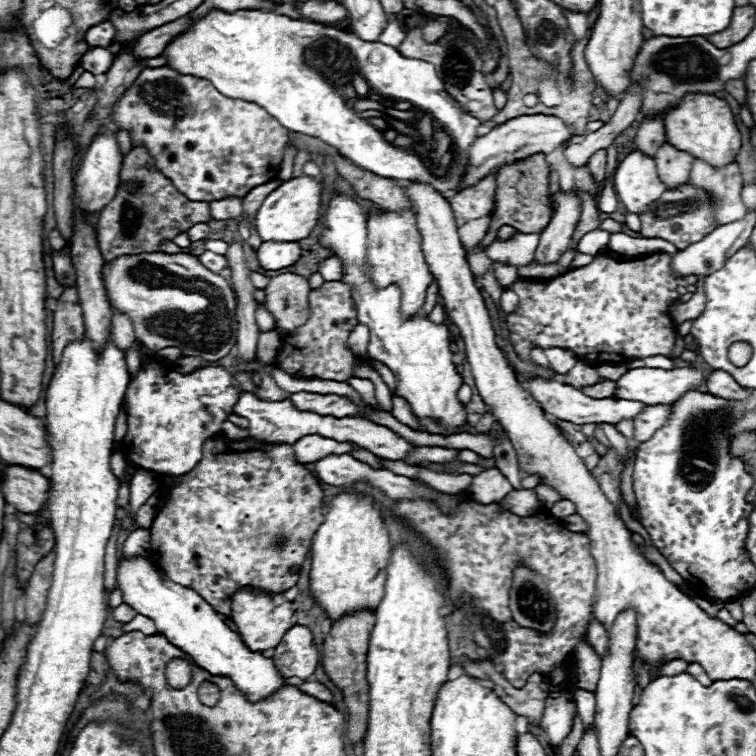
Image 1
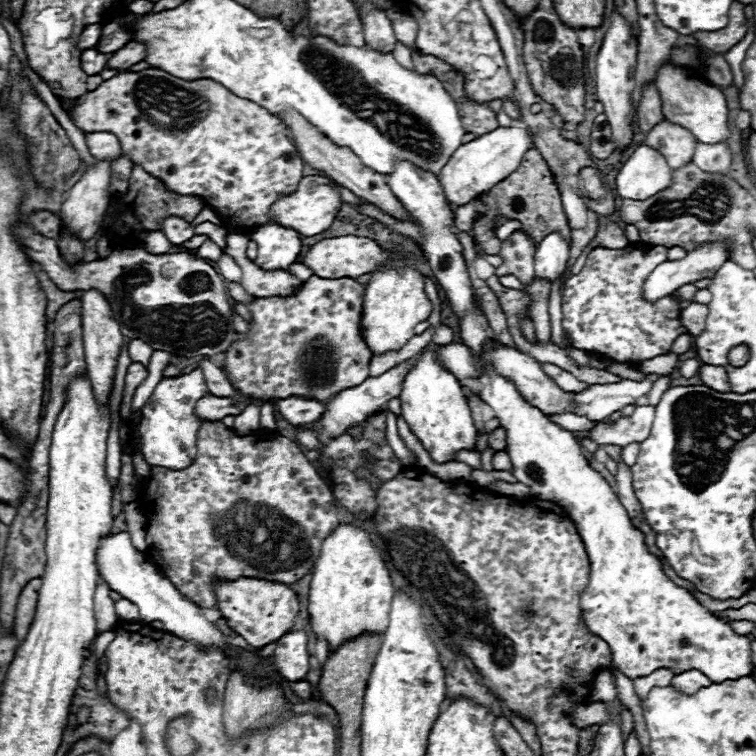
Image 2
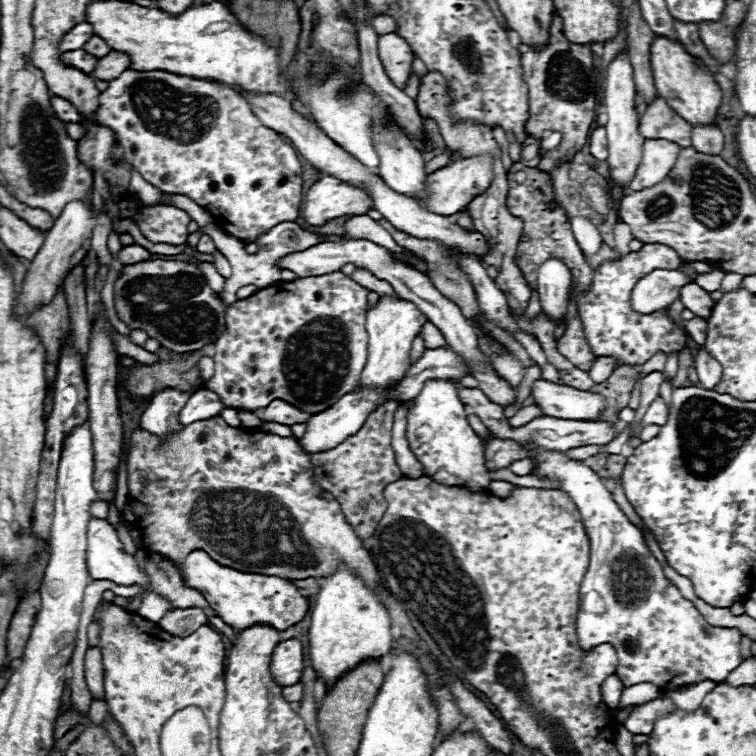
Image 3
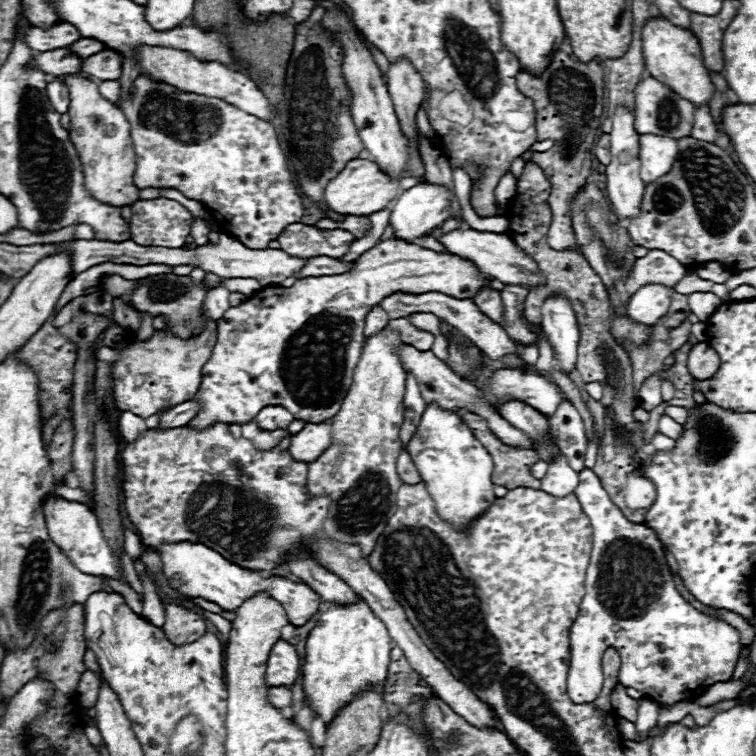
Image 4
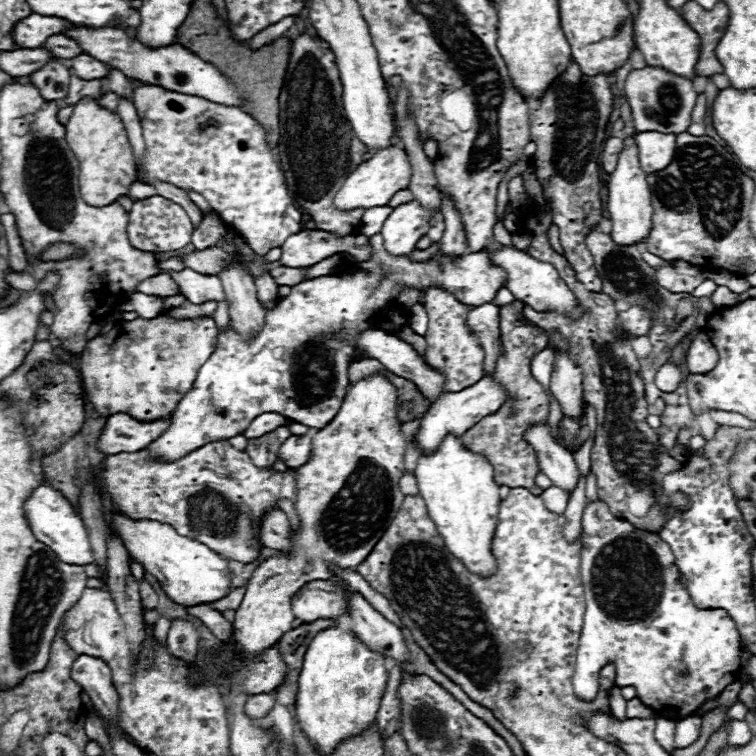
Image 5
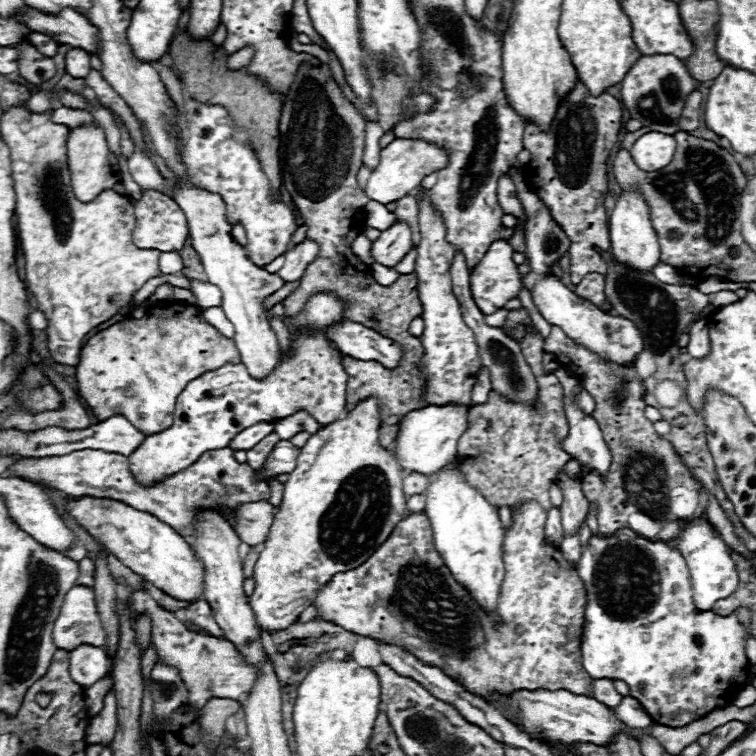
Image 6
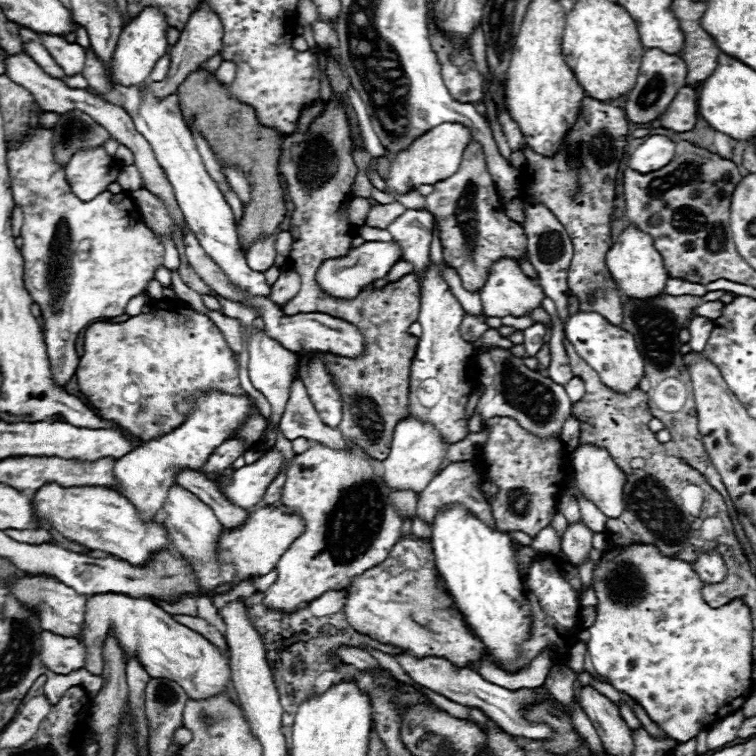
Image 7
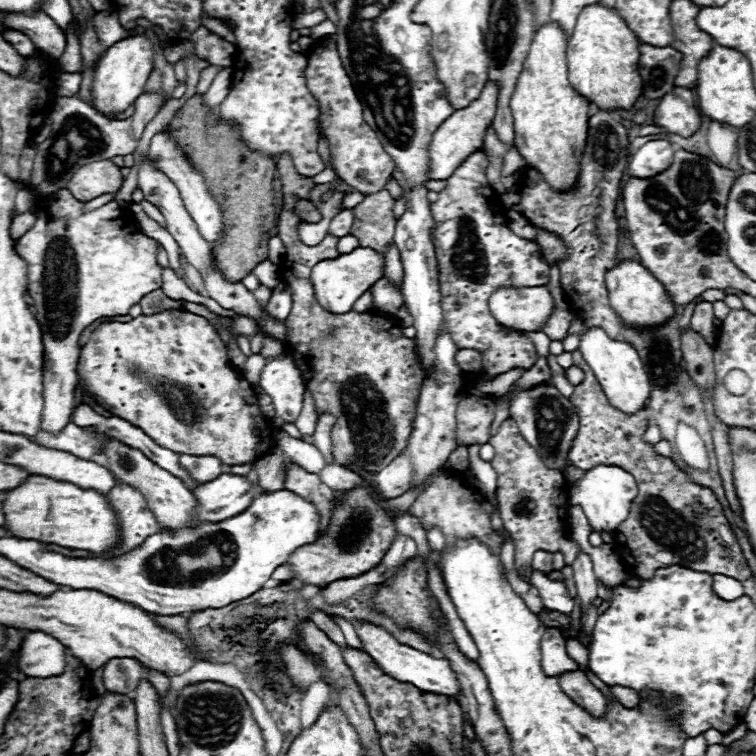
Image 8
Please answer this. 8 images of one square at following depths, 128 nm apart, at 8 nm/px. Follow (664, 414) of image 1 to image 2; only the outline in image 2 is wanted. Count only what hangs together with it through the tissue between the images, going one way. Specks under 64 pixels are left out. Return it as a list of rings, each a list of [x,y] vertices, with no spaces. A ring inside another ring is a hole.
[[[636,406],[630,418],[620,418],[614,426],[600,422],[590,432],[576,432],[578,436],[590,436],[598,444],[616,444],[628,446],[632,442],[642,442],[650,436],[654,422],[654,406]]]

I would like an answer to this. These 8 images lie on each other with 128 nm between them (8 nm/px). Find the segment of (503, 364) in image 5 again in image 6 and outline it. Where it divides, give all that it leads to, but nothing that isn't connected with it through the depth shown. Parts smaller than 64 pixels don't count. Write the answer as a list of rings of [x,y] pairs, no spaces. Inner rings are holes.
[[[526,308],[510,310],[504,322],[504,332],[524,326],[526,334],[518,342],[530,370],[538,380],[538,404],[530,408],[504,396],[490,392],[486,404],[474,406],[470,410],[470,426],[458,442],[456,460],[460,468],[468,474],[472,486],[480,488],[482,494],[498,508],[502,504],[514,506],[520,500],[536,500],[544,510],[550,508],[548,484],[556,478],[558,470],[570,460],[570,454],[564,452],[562,442],[568,436],[568,420],[562,410],[562,388],[554,374],[542,374],[542,354],[544,340],[540,334],[532,334],[530,316]]]

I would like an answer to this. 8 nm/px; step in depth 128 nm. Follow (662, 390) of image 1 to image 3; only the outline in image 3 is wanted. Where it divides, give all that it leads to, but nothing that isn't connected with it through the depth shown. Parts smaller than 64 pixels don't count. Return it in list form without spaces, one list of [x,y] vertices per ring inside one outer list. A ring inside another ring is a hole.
[[[536,380],[532,400],[542,406],[546,416],[568,420],[596,420],[606,410],[606,398],[594,392],[582,392],[564,384]]]

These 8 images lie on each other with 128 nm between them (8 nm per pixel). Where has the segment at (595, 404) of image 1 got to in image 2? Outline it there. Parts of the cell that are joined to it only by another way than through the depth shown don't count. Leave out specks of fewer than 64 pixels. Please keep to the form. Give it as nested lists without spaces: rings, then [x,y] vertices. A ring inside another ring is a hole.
[[[500,346],[500,348],[494,348],[494,350],[492,350],[492,362],[494,362],[496,370],[498,370],[502,376],[510,378],[510,380],[516,384],[516,388],[520,390],[520,394],[522,394],[530,404],[534,404],[536,408],[540,408],[546,416],[574,412],[574,400],[570,400],[570,394],[568,394],[566,390],[558,388],[558,384],[556,384],[550,376],[546,376],[546,374],[542,372],[542,366],[540,366],[536,360],[532,360],[530,356],[518,352],[518,350],[514,350],[514,348],[508,348],[508,346]]]

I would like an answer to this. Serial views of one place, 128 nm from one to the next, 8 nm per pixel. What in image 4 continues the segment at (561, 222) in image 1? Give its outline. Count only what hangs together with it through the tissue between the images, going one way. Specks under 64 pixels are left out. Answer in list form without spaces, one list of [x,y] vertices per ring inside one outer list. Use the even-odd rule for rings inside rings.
[[[550,296],[542,304],[542,330],[562,362],[562,372],[570,372],[576,364],[578,324],[572,304],[566,296]]]

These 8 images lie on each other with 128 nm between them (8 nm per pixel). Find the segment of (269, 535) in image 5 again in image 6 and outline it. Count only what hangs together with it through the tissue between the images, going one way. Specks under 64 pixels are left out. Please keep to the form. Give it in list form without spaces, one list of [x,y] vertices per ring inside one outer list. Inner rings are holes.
[[[268,500],[250,502],[238,510],[238,514],[232,520],[232,526],[242,542],[246,542],[248,546],[256,546],[268,538],[274,514],[276,510]]]

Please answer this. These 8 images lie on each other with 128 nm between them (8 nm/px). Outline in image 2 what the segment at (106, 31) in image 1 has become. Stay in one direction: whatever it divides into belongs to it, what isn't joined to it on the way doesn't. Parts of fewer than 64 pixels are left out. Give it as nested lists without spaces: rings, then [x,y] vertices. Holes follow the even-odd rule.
[[[90,24],[82,30],[80,38],[78,38],[78,48],[86,50],[86,48],[94,48],[94,44],[98,44],[98,40],[102,38],[102,24]]]

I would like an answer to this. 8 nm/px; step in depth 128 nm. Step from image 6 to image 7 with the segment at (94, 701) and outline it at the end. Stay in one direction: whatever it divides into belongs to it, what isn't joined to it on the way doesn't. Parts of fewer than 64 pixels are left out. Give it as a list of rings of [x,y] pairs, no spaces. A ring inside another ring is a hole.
[[[94,594],[90,596],[86,610],[86,632],[80,640],[84,640],[88,646],[86,670],[90,674],[102,674],[102,642],[112,626],[124,652],[128,656],[138,654],[144,670],[152,678],[162,676],[178,682],[192,700],[204,700],[226,692],[230,682],[228,658],[202,634],[176,622],[172,614],[164,612],[152,600],[130,598],[124,594]]]

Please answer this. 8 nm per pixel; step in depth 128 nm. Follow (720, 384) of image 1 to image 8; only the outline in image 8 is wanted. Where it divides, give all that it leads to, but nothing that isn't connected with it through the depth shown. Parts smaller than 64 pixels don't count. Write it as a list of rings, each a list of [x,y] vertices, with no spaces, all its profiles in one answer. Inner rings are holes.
[[[698,302],[692,314],[690,328],[698,332],[708,344],[714,344],[716,340],[716,330],[714,330],[714,312],[710,302]]]

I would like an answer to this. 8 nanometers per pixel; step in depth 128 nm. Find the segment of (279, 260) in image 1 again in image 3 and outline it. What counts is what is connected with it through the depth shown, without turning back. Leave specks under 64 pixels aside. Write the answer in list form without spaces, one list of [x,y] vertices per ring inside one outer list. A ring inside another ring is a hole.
[[[172,194],[172,202],[174,206],[182,208],[184,212],[188,212],[188,216],[198,224],[198,228],[208,234],[216,248],[228,258],[228,262],[232,264],[232,276],[226,280],[226,288],[224,288],[224,296],[220,298],[226,306],[234,304],[234,294],[240,286],[246,286],[246,284],[256,284],[258,288],[268,288],[270,284],[278,282],[280,280],[280,268],[278,268],[278,260],[282,260],[282,256],[288,256],[288,254],[294,254],[294,252],[302,252],[318,242],[324,242],[324,240],[340,240],[340,236],[328,236],[328,238],[316,238],[312,232],[306,232],[302,230],[296,222],[286,222],[286,224],[276,224],[274,228],[270,228],[270,232],[266,232],[266,236],[260,236],[256,240],[256,244],[260,246],[260,250],[256,254],[248,254],[244,244],[240,240],[234,240],[234,236],[226,236],[226,232],[222,232],[218,228],[218,224],[214,222],[214,218],[198,204],[194,204],[194,200],[190,200],[188,196],[176,196]]]

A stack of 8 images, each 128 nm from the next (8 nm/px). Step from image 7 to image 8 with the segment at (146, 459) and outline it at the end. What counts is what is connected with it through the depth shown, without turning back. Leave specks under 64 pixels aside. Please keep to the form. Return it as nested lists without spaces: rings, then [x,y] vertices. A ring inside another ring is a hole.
[[[116,478],[114,488],[108,492],[108,500],[114,506],[114,510],[120,516],[122,522],[122,546],[116,552],[104,552],[94,556],[120,556],[136,546],[140,546],[148,536],[160,530],[152,510],[148,508],[146,498],[142,492],[134,486],[122,484],[122,480]]]

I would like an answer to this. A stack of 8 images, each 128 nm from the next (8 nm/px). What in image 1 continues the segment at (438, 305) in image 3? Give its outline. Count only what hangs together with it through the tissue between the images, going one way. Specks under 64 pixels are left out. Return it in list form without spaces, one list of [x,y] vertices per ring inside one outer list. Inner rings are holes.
[[[336,256],[326,258],[326,260],[320,264],[320,270],[318,270],[318,272],[322,274],[322,278],[324,278],[326,282],[340,280],[340,276],[342,276],[342,266],[340,266],[340,260],[338,260]]]

